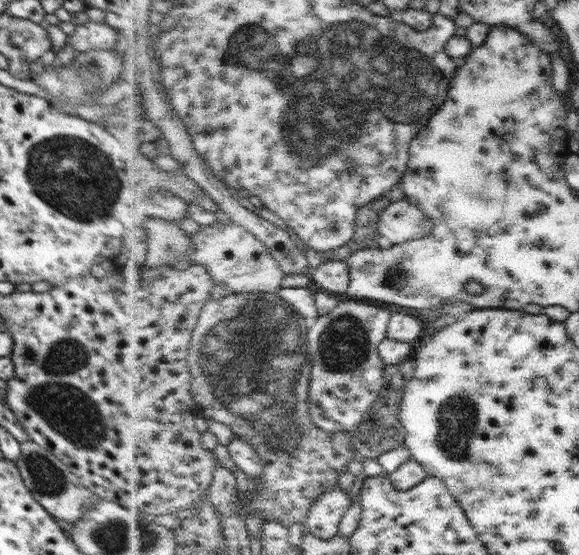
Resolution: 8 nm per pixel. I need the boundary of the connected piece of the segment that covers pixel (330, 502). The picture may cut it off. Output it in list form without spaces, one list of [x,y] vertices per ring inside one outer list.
[[[337,485],[335,489],[327,491],[311,509],[307,527],[311,533],[321,539],[333,539],[340,533],[341,522],[351,509],[351,491]]]

